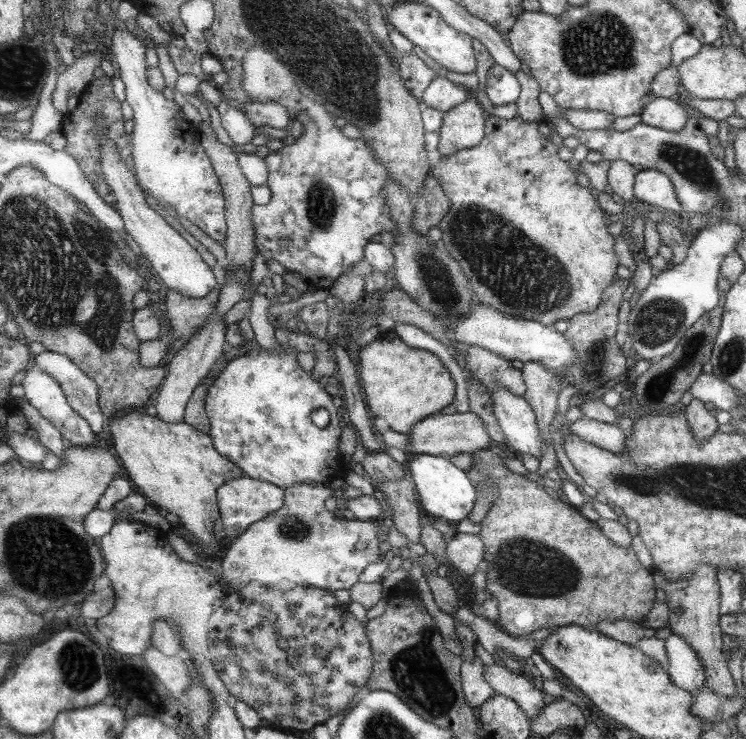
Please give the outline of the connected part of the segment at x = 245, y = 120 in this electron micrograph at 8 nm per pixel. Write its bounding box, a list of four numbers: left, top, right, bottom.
[215,99,255,145]

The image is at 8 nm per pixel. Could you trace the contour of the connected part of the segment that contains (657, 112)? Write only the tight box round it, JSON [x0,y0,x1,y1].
[639,97,687,132]

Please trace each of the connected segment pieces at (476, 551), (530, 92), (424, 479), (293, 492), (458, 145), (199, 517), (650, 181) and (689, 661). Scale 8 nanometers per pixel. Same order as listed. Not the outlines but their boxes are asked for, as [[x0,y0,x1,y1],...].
[[446,532,484,575],[514,68,542,122],[405,454,477,523],[221,484,383,594],[436,96,485,158],[107,411,243,558],[632,168,681,213],[663,633,704,693]]

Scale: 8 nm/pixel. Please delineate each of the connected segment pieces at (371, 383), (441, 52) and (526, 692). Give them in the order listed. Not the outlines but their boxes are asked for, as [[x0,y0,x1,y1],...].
[[359,331,454,435],[387,2,475,74],[485,663,544,720]]

